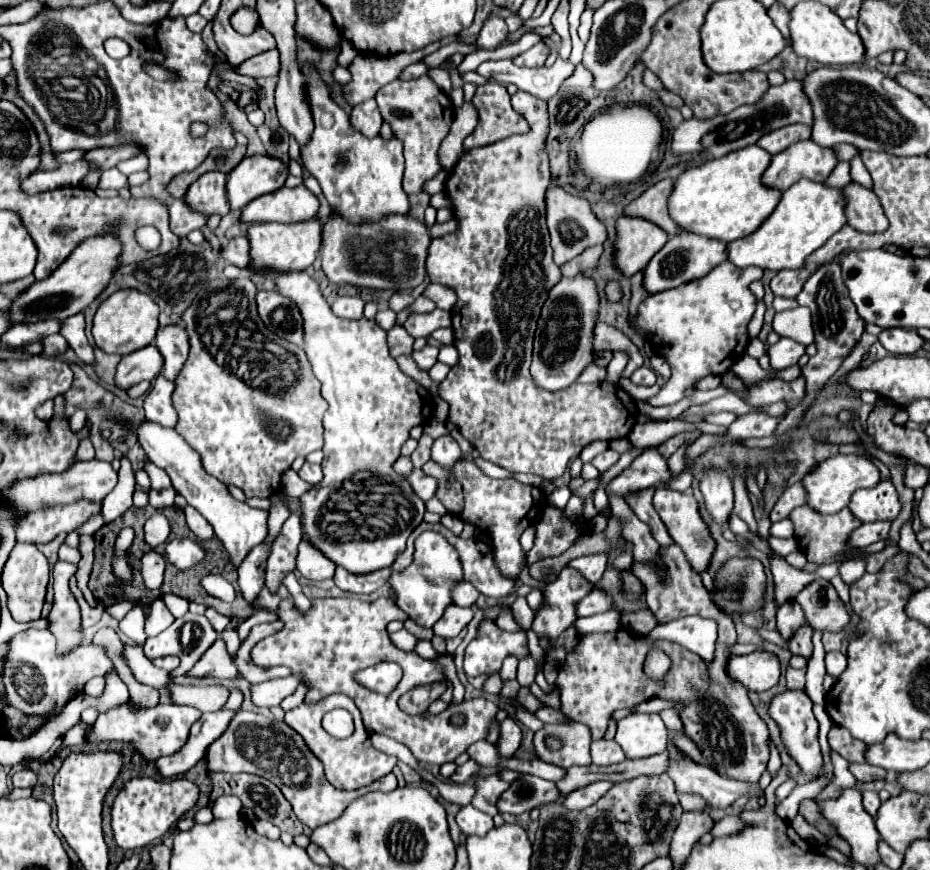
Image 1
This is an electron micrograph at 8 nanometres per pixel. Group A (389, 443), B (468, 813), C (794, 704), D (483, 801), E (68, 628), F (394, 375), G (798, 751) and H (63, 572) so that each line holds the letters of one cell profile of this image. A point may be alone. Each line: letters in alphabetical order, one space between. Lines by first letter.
A F
B
C G
D
E H

